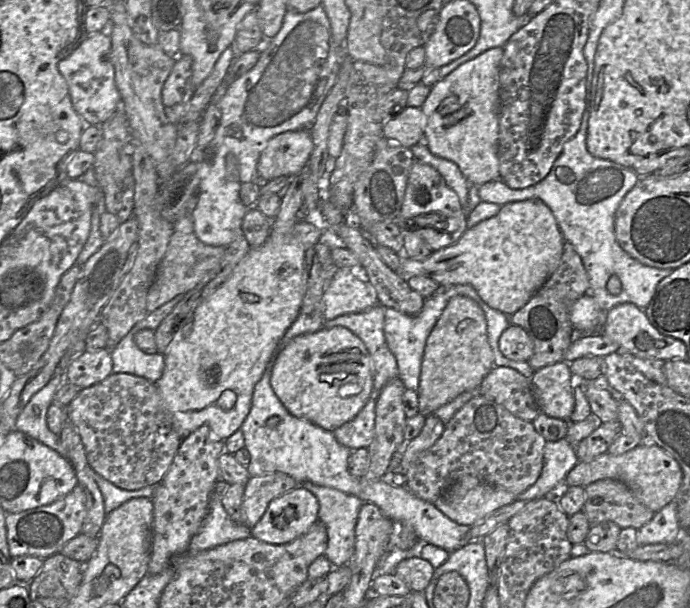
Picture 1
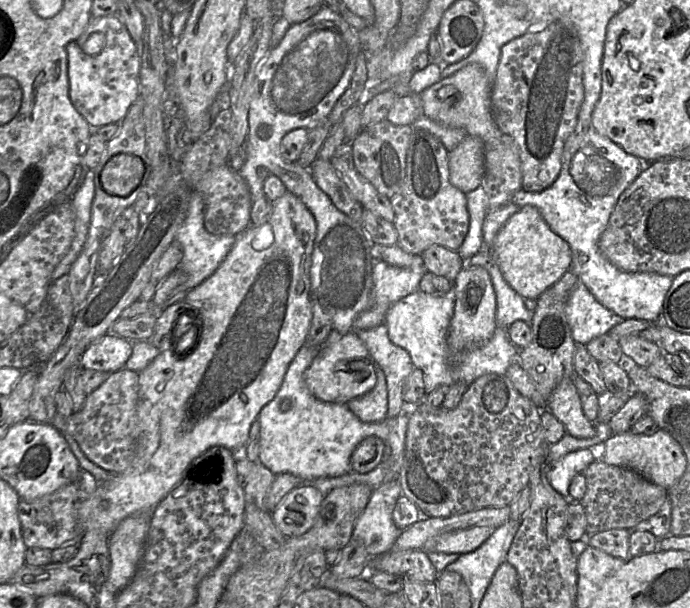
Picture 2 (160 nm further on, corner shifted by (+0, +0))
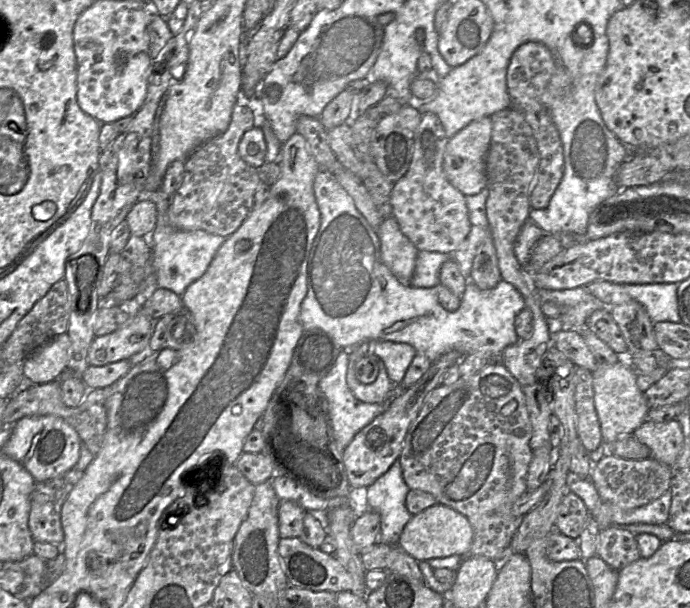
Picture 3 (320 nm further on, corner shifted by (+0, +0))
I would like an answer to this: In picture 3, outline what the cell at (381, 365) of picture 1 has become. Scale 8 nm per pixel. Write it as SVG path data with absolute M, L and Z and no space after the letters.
M376 340L371 344L371 354L383 361L388 377L395 385L403 380L416 353L408 343Z

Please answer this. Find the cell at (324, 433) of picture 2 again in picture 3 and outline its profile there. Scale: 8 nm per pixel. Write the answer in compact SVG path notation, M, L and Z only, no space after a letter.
M350 348L341 349L333 367L319 382L319 389L327 403L328 418L333 438L338 449L342 451L345 450L361 429L370 424L377 416L384 413L390 405L390 401L382 403L362 402L352 394L346 380L349 355Z

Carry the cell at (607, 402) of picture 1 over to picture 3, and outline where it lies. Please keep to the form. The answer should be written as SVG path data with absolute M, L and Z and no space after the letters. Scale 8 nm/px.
M560 330L552 335L553 344L576 367L582 367L590 372L597 368L593 354L584 341L581 332Z

